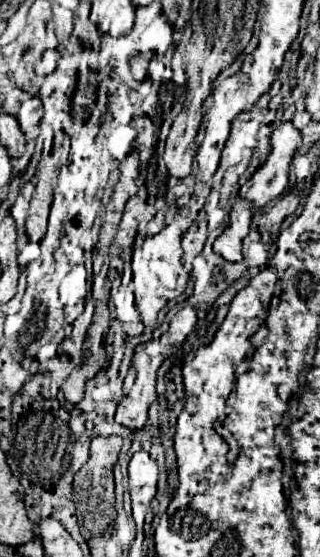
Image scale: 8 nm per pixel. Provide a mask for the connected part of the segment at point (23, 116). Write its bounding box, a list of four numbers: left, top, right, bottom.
[16,97,44,139]

